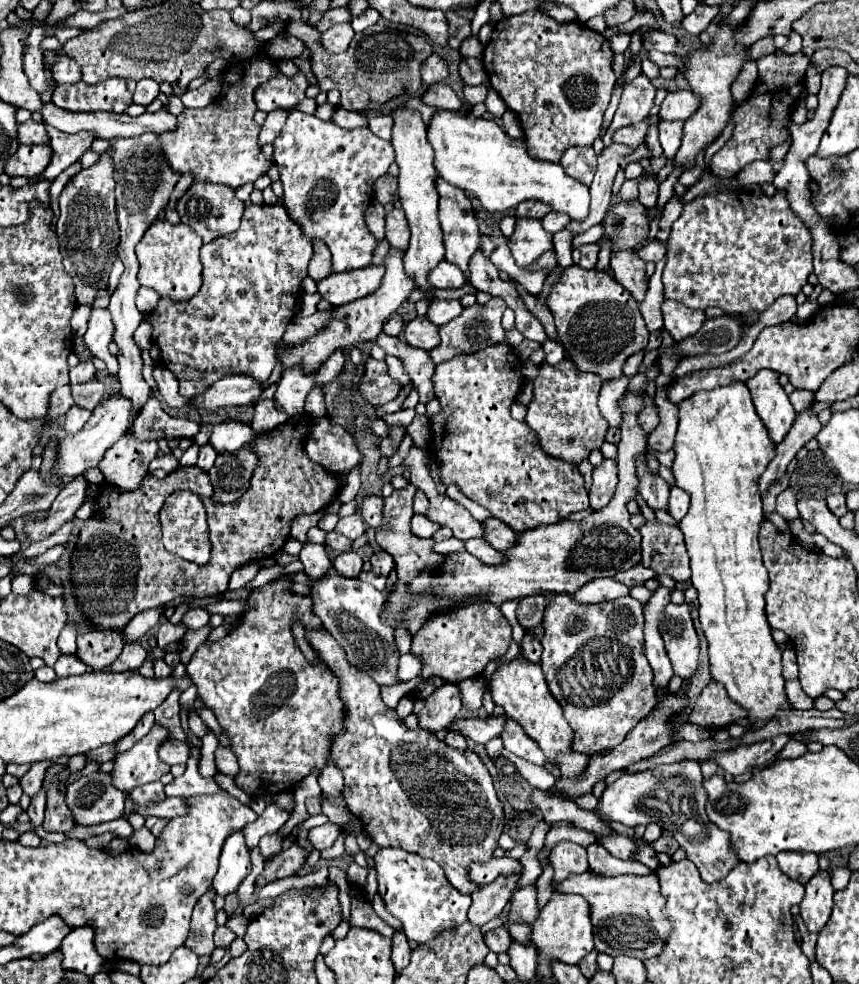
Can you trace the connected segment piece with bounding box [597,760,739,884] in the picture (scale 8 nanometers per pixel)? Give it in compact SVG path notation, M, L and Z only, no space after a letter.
M683 760L667 764L663 768L653 768L645 772L625 774L617 782L609 784L599 798L597 812L613 822L635 828L637 824L659 824L663 830L673 832L673 838L687 852L687 858L699 868L705 882L723 880L737 864L739 858L733 850L727 832L719 830L705 812L707 792L703 788L701 766L695 760Z

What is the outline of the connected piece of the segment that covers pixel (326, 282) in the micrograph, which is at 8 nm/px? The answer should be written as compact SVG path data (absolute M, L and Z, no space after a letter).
M367 266L355 272L329 274L317 284L317 292L327 302L331 302L331 306L349 304L353 300L359 300L377 292L381 286L383 274L385 274L385 266Z

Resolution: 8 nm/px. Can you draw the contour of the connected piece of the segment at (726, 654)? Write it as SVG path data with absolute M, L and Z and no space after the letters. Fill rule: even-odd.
M743 382L679 402L679 430L673 446L677 456L671 470L677 486L691 496L691 508L679 526L691 556L691 582L699 592L699 620L709 642L709 660L713 660L711 676L725 686L735 704L747 710L749 730L763 728L779 708L793 708L785 694L781 648L771 638L765 618L769 576L757 540L763 522L757 480L773 460L775 448Z

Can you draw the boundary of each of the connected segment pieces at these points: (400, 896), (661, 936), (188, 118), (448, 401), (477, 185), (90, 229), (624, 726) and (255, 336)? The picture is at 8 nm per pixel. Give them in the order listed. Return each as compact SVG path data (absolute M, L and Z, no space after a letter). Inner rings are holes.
M379 848L373 860L379 880L379 896L383 898L387 910L401 920L411 942L431 942L439 932L467 922L471 896L461 894L457 888L451 888L443 868L437 862L403 852L401 848Z
M583 872L577 876L569 876L565 882L557 884L559 892L575 892L581 894L591 904L593 918L593 936L595 948L599 952L611 956L635 956L641 960L649 960L659 956L667 936L671 934L671 922L663 916L665 896L659 892L659 878L655 872L647 876L595 876L591 872Z
M255 54L253 58L243 60L243 66L247 70L239 70L239 66L233 66L231 70L227 70L223 74L223 86L221 86L221 94L215 98L215 102L211 102L205 108L185 108L179 116L177 116L177 128L169 130L169 132L161 132L157 134L161 140L161 150L169 162L169 166L179 172L179 174L193 174L193 180L197 182L217 182L217 184L227 184L231 188L239 188L247 182L255 182L261 174L265 174L271 166L271 160L265 160L261 154L261 148L257 144L257 134L259 134L259 124L253 122L253 114L257 110L255 104L255 88L259 88L261 84L265 84L267 80L275 78L279 74L279 62L275 58L271 58L269 54Z
M493 344L473 354L457 354L455 358L441 362L435 370L435 396L441 402L441 412L431 420L433 430L433 454L439 460L441 480L449 486L455 482L463 494L477 504L485 506L495 518L511 524L517 532L533 530L541 524L555 524L577 510L589 510L589 496L585 482L575 464L543 454L539 438L527 422L511 418L509 406L517 398L521 388L521 360L507 344Z
M439 112L433 116L429 128L427 128L427 138L435 150L435 168L443 180L449 184L463 188L467 194L473 194L481 206L489 212L507 212L519 206L521 202L527 200L537 200L547 206L551 206L555 212L567 214L571 220L585 220L589 214L589 188L579 182L577 178L571 178L565 174L561 164L549 162L549 160L537 160L527 152L527 144L523 138L515 140L507 136L507 132L495 122L487 118L475 118L473 114L455 114L455 112Z
M111 150L103 152L97 164L81 170L67 182L59 196L59 208L61 216L57 220L57 236L63 254L63 266L75 282L77 302L91 306L95 300L95 292L99 288L107 288L107 278L113 262L117 260L119 246Z
M567 594L563 596L555 596L555 600L551 602L551 606L545 610L545 636L541 640L543 646L543 656L549 656L549 660L543 660L543 664L549 664L549 686L555 686L555 700L561 704L565 720L569 722L569 726L575 732L575 740L573 740L573 750L575 752L583 752L587 756L613 748L617 746L621 740L625 740L627 732L631 732L631 728L635 728L635 724L649 714L649 710L657 704L655 700L655 686L653 686L653 670L645 658L645 640L643 640L643 604L631 596L623 596L623 598L615 598L603 604L575 604Z
M247 206L241 226L237 232L233 232L231 236L223 236L223 238L215 238L209 244L203 244L201 248L201 262L203 262L203 288L199 290L199 296L195 296L195 300L189 300L187 304L171 304L171 300L159 300L159 304L145 316L145 320L153 326L153 342L159 344L161 348L161 364L165 368L169 368L177 380L179 380L179 392L187 398L195 396L195 394L203 394L207 388L211 388L211 384L215 384L215 380L221 380L227 374L243 374L243 372L251 372L251 376L255 376L257 380L267 380L271 376L271 370L275 368L277 362L277 344L287 328L287 324L293 320L295 316L295 306L297 300L301 296L301 282L307 276L307 264L313 258L313 248L311 244L307 244L307 240L303 240L303 236L299 236L299 228L295 228L295 224L291 224L291 218L287 216L287 212L283 212L283 206Z

